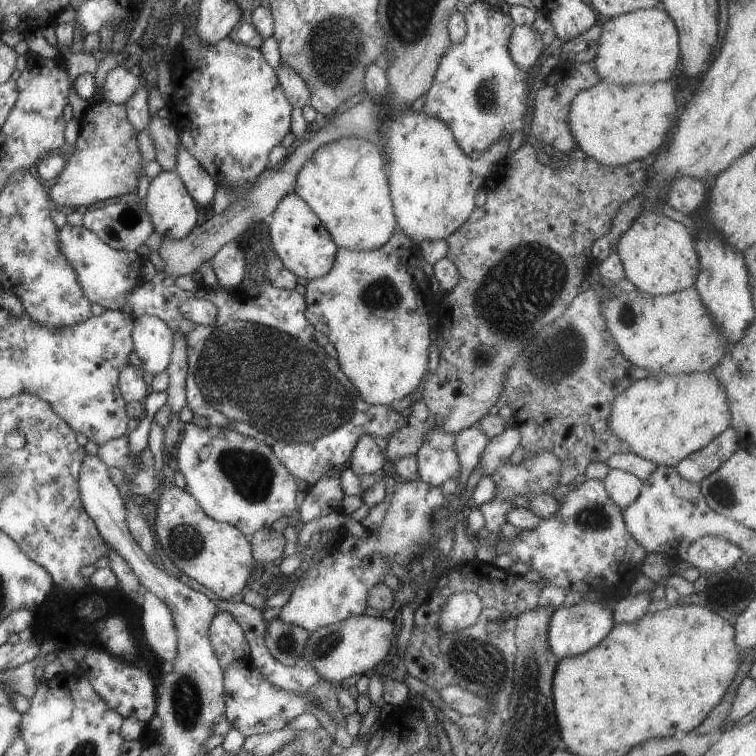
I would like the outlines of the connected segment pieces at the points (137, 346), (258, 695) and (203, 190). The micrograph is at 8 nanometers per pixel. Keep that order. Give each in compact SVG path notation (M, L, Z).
M145 313L133 321L132 350L140 360L140 369L152 375L166 370L172 353L172 330L156 316Z
M243 657L223 669L222 679L223 716L229 721L230 726L236 728L244 737L282 729L303 712L310 712L315 716L315 712L320 709L318 706L324 709L324 706L309 694L286 691L271 685L249 657Z
M178 144L176 166L173 169L183 181L189 196L197 204L197 208L209 208L215 194L215 182L207 171Z

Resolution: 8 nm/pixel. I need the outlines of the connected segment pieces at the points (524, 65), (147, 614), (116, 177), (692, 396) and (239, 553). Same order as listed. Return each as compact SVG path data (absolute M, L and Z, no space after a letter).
M514 25L508 40L508 49L513 62L521 67L522 72L535 69L541 53L541 37L528 25Z
M145 590L139 606L139 630L148 650L156 658L172 661L176 655L178 638L174 620L167 605L156 595Z
M103 99L88 104L82 115L77 118L80 122L80 131L74 144L69 160L65 163L62 171L56 176L57 181L49 188L48 198L52 200L56 208L67 206L67 208L79 208L94 202L123 196L129 192L134 192L138 185L138 178L143 176L143 162L137 149L137 131L127 120L124 103L115 104Z
M711 372L678 375L647 376L633 381L615 395L608 418L609 430L629 447L629 452L654 462L657 466L675 466L688 454L703 448L729 427L731 418L725 387Z
M176 486L162 487L159 490L159 499L151 506L151 512L155 516L154 550L158 556L161 558L167 556L183 572L185 580L188 582L195 580L201 586L212 590L220 599L229 600L236 594L241 595L241 589L246 587L245 582L252 574L253 566L256 565L248 537L234 526L208 517L187 491Z

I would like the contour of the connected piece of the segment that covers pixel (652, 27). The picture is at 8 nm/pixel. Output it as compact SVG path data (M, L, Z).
M662 6L620 14L607 19L600 27L598 49L592 60L599 80L616 85L670 80L680 57L678 32Z

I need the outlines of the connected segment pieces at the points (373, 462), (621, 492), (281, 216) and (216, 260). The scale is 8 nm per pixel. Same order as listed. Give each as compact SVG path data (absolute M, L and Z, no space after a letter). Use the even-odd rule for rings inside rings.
M361 435L349 457L349 468L358 476L388 468L387 458L379 450L373 437Z
M609 469L601 480L611 502L620 509L628 507L637 498L642 485L636 476L621 469Z
M295 192L287 193L273 209L271 218L268 225L270 246L289 272L296 278L301 276L309 281L329 272L338 246L331 240L326 228L302 198Z
M237 240L225 243L209 259L219 286L230 290L244 279L244 253Z

